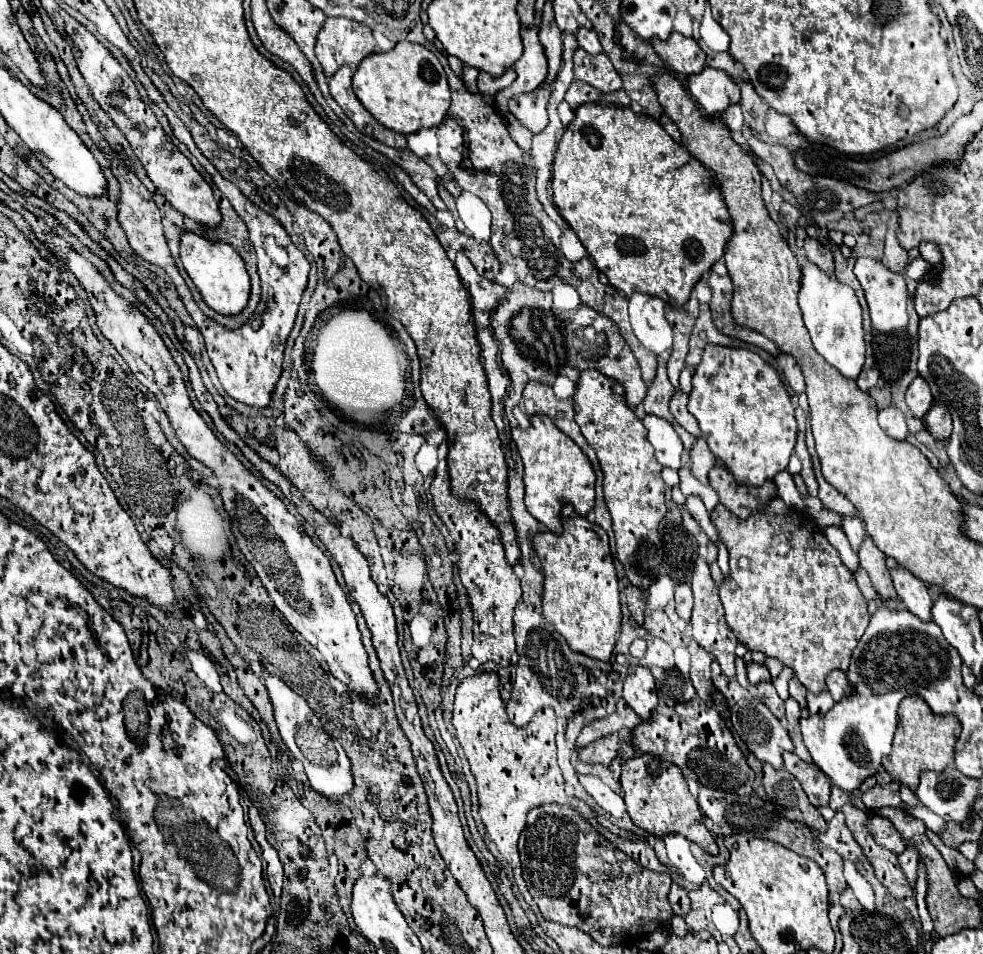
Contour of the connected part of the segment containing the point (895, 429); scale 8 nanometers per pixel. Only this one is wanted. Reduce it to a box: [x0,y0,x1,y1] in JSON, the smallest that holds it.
[879,407,907,441]

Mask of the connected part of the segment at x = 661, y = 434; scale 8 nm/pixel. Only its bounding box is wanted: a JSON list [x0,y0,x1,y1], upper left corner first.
[643,415,683,469]

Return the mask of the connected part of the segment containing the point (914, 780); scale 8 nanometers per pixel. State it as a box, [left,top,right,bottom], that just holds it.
[881,697,961,791]

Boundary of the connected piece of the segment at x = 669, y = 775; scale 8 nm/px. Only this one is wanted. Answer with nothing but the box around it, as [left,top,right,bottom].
[621,753,717,855]

